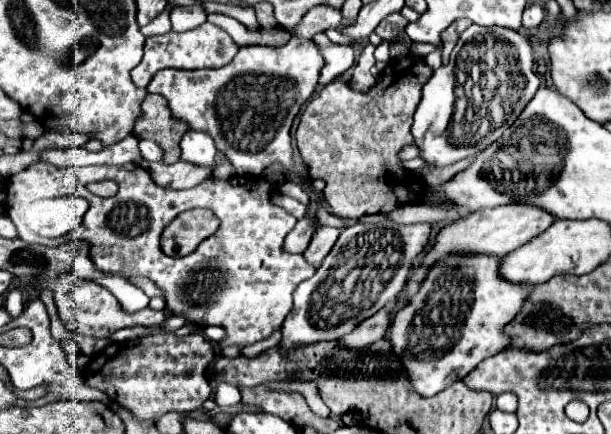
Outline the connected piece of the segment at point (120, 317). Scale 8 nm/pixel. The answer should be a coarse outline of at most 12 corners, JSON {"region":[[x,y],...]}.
{"region":[[75,274],[41,280],[65,328],[109,338],[161,324],[163,310],[125,312],[117,298]]}

